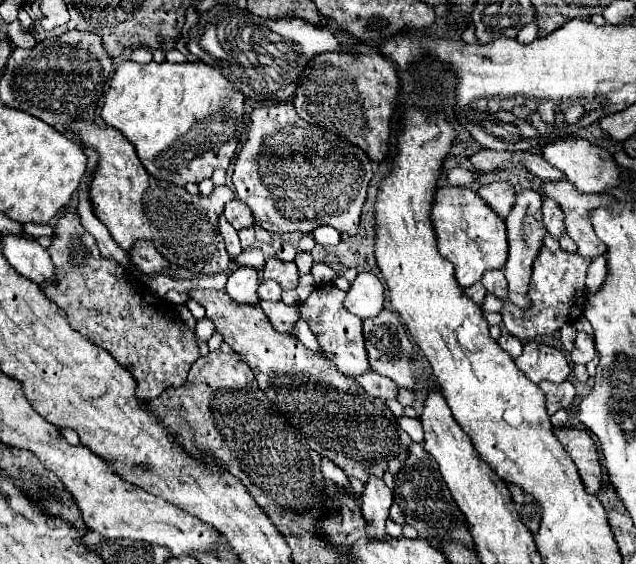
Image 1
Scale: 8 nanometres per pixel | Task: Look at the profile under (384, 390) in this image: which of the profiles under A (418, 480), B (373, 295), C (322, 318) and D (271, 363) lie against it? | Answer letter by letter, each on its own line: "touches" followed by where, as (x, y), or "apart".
A: apart
B: apart
C: touches (362, 372)
D: touches (366, 391)

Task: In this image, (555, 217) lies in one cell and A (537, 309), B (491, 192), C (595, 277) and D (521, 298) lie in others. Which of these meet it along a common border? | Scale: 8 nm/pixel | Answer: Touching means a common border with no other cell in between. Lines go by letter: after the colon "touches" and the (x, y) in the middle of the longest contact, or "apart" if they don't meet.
A: touches (553, 235)
B: apart
C: apart
D: touches (542, 216)

